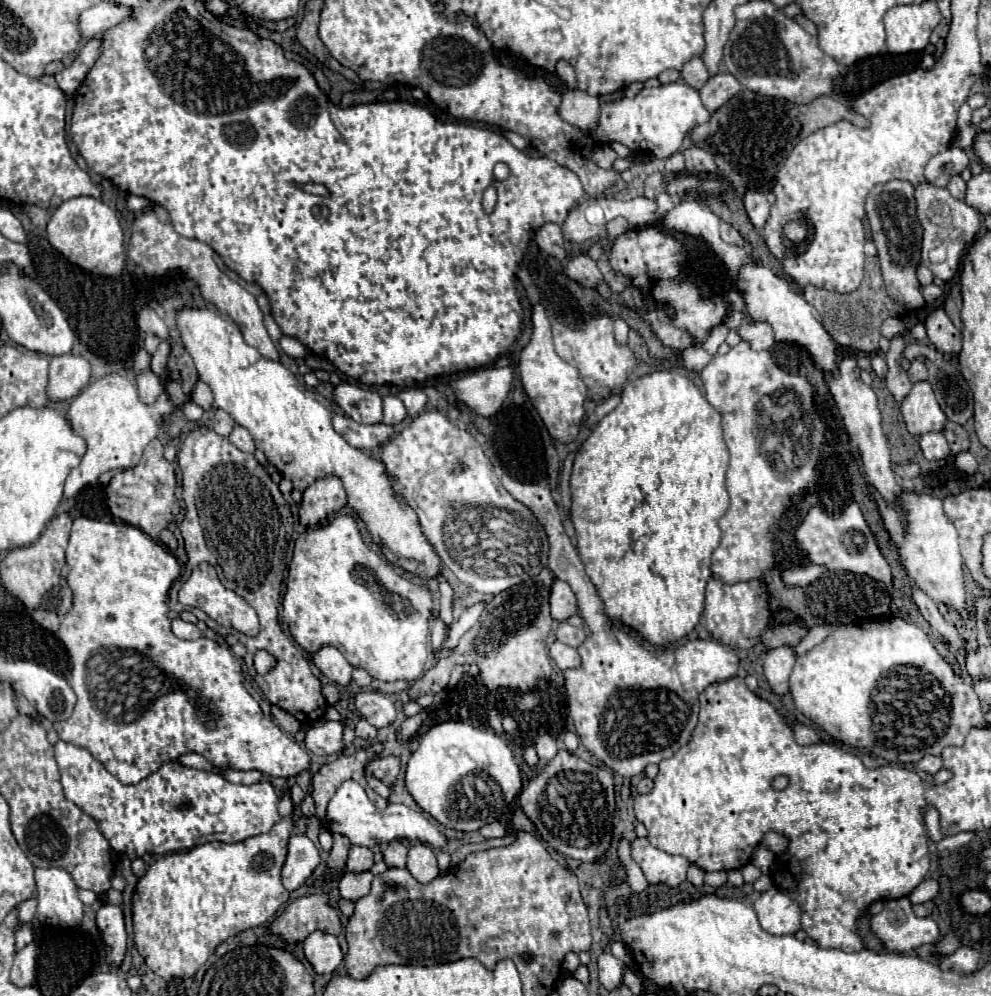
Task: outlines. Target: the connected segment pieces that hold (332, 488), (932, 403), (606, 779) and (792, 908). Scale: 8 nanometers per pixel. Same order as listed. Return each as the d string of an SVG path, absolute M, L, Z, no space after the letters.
M323 478L311 484L303 492L303 500L299 504L299 522L303 526L315 526L325 522L329 516L339 512L347 502L345 488L339 478Z
M919 382L913 386L901 404L901 414L907 430L913 436L921 436L925 432L943 432L947 422L947 416L939 408L929 382Z
M559 750L557 756L521 790L519 804L541 838L569 858L595 864L611 846L615 786L613 772L603 766L593 766L567 750Z
M769 888L763 892L755 904L755 914L765 932L771 934L795 934L801 928L801 908L783 890Z

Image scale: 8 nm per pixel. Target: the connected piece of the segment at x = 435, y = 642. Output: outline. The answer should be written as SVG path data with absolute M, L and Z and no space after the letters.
M435 618L431 624L431 648L433 648L433 652L441 650L445 638L447 638L447 626L439 618Z

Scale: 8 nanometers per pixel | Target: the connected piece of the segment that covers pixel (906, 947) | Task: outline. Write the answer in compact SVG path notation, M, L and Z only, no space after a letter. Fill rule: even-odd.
M907 898L885 902L883 912L871 918L873 932L889 950L911 952L921 944L935 944L939 926L933 918L917 918Z

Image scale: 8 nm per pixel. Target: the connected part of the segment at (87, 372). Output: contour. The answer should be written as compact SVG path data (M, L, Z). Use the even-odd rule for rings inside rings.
M57 356L49 362L49 384L47 396L51 402L61 402L77 396L91 376L91 366L81 356Z

